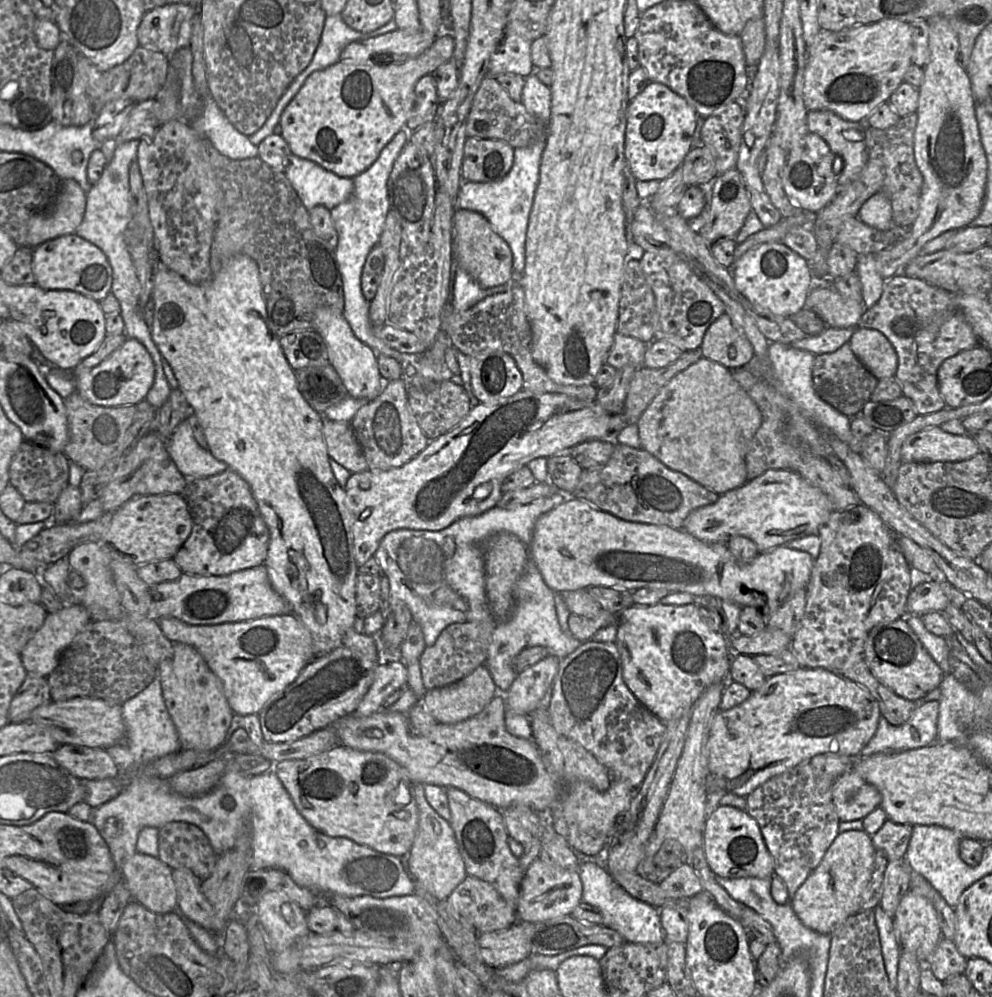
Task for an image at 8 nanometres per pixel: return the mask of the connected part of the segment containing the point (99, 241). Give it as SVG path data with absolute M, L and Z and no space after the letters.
M139 140L119 141L113 158L105 164L100 179L86 193L84 217L76 230L76 234L96 245L105 254L112 268L110 292L120 304L120 315L125 326L124 334L127 338L134 338L142 343L153 359L155 379L145 399L159 409L170 395L172 388L166 379L162 366L163 360L166 359L163 358L153 341L150 328L145 323L143 315L138 313L138 296L141 293L141 284L125 243L125 230L130 219L129 167L137 158L138 146Z

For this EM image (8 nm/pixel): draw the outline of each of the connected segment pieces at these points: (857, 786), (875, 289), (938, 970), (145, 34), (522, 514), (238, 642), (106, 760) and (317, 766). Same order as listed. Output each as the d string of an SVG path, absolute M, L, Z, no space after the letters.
M852 767L832 786L832 801L841 822L862 820L880 806L879 791Z
M858 254L854 270L861 282L865 307L872 307L881 297L885 279L880 275L875 254Z
M942 938L924 966L928 966L937 979L945 981L953 975L964 974L967 960L953 941Z
M172 3L147 11L137 29L140 46L163 52L170 56L176 50L189 46L192 19L196 9L191 4Z
M556 491L550 497L513 509L495 506L478 516L461 518L439 531L397 529L387 533L382 538L374 557L380 565L382 573L388 578L390 607L404 604L409 608L412 620L422 629L426 646L433 645L440 633L453 623L474 622L482 619L482 616L487 613L484 599L487 597L483 542L493 534L505 532L517 536L529 547L537 519L563 502L563 494Z
M295 614L214 625L191 625L176 618L156 620L172 643L194 647L220 679L234 713L258 714L267 701L291 684L314 658L312 637Z
M72 744L60 745L52 756L73 776L86 780L118 778L120 769L102 748L89 748Z
M338 745L307 759L276 763L275 773L296 809L317 831L331 837L345 837L380 853L401 858L409 855L418 830L418 808L413 781L406 770L380 752L359 751Z

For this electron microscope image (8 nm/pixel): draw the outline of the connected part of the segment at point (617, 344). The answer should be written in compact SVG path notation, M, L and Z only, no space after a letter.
M616 332L613 345L605 357L605 362L616 370L625 365L643 366L648 344Z

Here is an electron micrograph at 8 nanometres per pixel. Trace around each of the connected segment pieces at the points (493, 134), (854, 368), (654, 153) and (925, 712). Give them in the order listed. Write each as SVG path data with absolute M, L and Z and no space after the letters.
M487 75L482 80L467 117L467 137L502 140L516 149L546 139L547 131L548 124L529 113L520 102L515 102L494 77Z
M847 342L834 352L815 355L812 382L820 399L852 419L860 415L864 404L870 400L878 379L861 363Z
M652 81L627 109L625 158L633 176L639 181L662 181L670 176L693 148L697 120L698 114L682 96Z
M932 700L917 705L910 718L901 725L891 725L881 716L876 732L859 757L916 749L935 743L938 712L939 703Z

